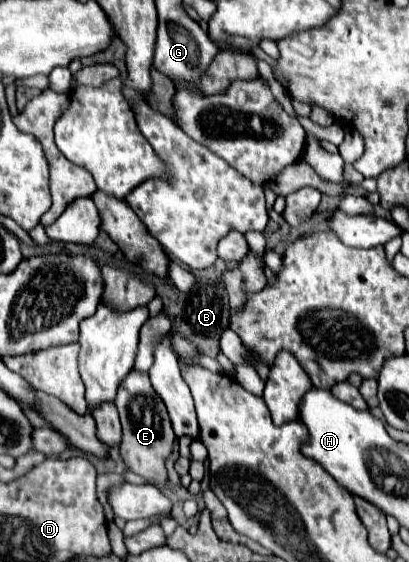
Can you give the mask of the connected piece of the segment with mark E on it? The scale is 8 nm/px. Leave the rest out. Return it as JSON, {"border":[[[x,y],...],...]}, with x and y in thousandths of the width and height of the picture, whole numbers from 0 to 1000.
{"border":[[[325,658],[291,683],[281,719],[286,719],[291,740],[296,740],[296,758],[301,758],[301,783],[291,790],[291,801],[296,801],[296,815],[301,815],[306,829],[320,840],[350,847],[364,861],[384,861],[384,858],[408,861],[403,819],[418,811],[433,776],[418,762],[418,747],[413,747],[399,712],[384,705],[384,698],[374,694],[374,687],[364,680],[364,665]]]}

